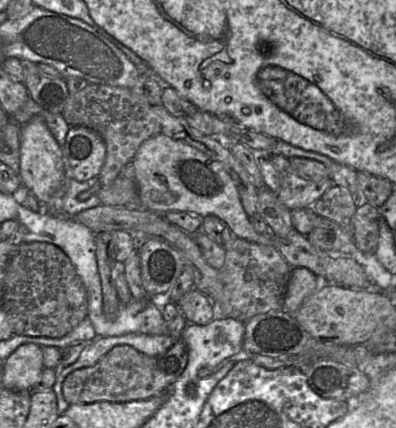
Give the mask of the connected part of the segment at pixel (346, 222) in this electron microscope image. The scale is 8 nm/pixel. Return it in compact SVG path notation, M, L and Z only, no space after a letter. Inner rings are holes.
M333 184L313 205L320 217L338 223L352 236L352 219L358 208L350 192Z

